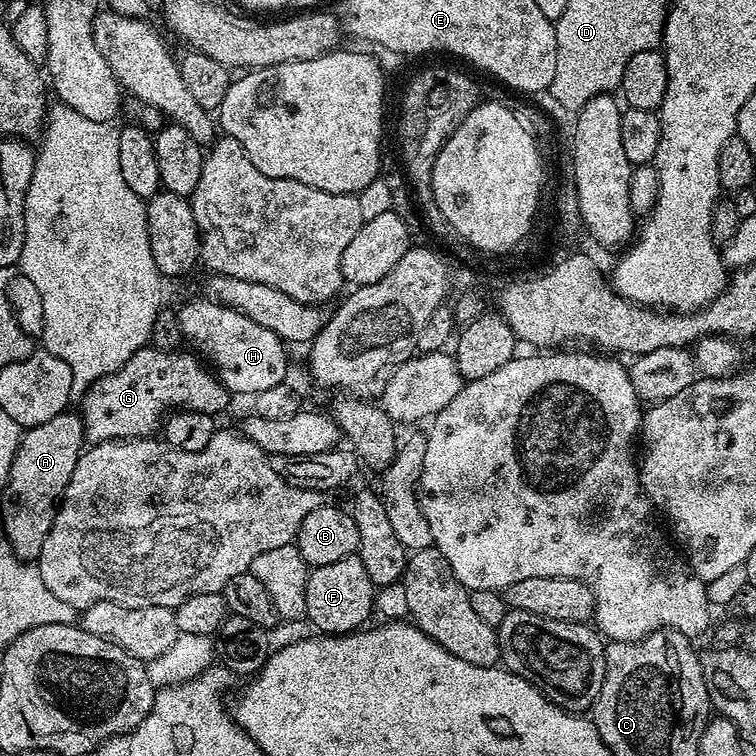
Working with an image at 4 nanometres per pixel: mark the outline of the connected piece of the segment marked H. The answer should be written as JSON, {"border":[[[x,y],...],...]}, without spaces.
{"border":[[[203,299],[188,300],[179,305],[176,321],[180,323],[181,337],[187,343],[189,340],[197,353],[204,352],[203,359],[228,387],[229,393],[241,392],[248,398],[254,392],[270,390],[270,386],[278,386],[289,379],[289,349],[274,330],[266,330],[266,326],[260,326],[254,318],[246,318],[246,314],[219,304],[217,300]]]}

